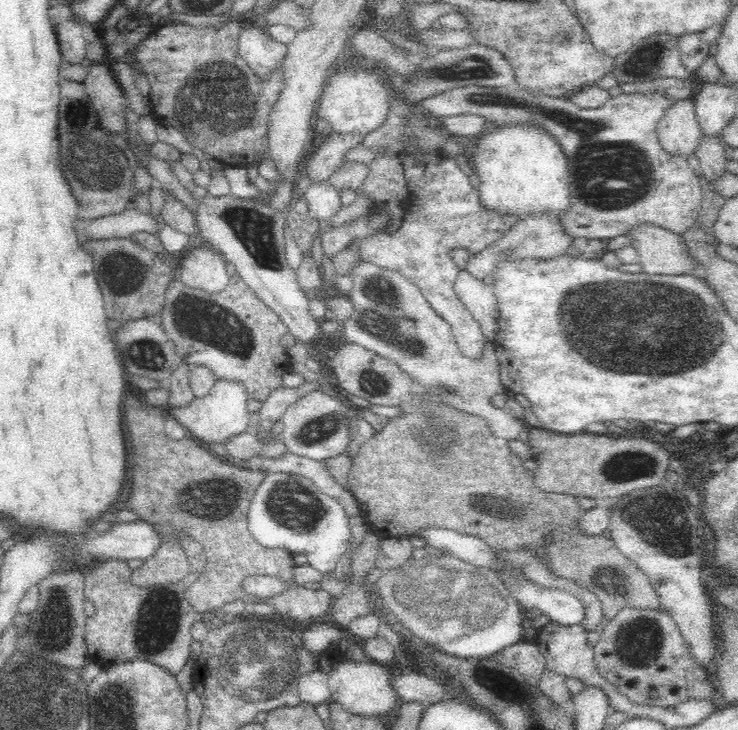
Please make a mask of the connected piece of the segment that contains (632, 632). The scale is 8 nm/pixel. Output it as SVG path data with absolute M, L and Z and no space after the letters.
M626 606L614 620L604 624L604 630L600 634L600 642L594 646L594 662L598 672L614 684L620 694L626 694L636 704L648 704L648 706L676 706L682 700L696 698L706 702L716 702L718 698L714 694L720 694L716 688L708 684L708 678L704 670L696 664L696 660L688 652L688 644L684 642L676 620L664 612L664 610L646 610L646 608L634 608Z

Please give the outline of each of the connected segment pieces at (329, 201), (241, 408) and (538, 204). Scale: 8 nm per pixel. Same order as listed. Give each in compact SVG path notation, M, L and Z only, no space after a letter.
M316 182L308 188L308 216L318 222L330 222L340 208L340 192L330 182Z
M216 380L212 392L202 398L194 398L190 406L174 406L170 408L170 416L184 426L190 438L202 442L202 446L210 446L214 442L224 444L230 436L236 436L240 432L248 432L250 424L250 410L248 410L248 390L244 382L238 380Z
M492 126L480 136L480 142L470 154L472 170L480 176L480 188L478 198L480 206L488 210L490 214L498 212L502 216L516 216L518 222L534 216L534 214L554 214L560 216L560 212L566 212L570 208L570 170L568 170L568 158L562 150L562 146L548 136L542 128L536 126Z

